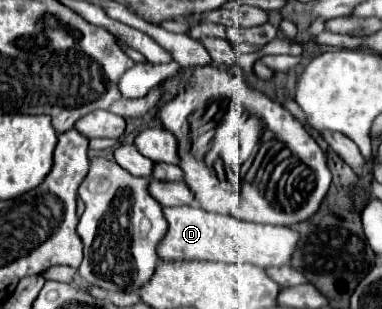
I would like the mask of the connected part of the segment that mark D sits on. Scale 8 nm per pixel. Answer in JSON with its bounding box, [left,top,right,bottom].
[157,196,299,268]

